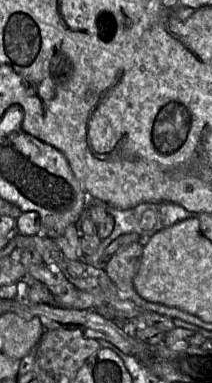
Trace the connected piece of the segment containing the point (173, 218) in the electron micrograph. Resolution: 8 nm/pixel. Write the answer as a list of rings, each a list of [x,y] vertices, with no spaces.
[[[145,202],[129,209],[107,206],[106,211],[114,218],[113,231],[101,240],[95,254],[83,257],[85,263],[101,268],[104,268],[106,263],[102,260],[104,249],[122,234],[137,233],[144,240],[161,229],[195,215],[181,205],[171,202]]]

